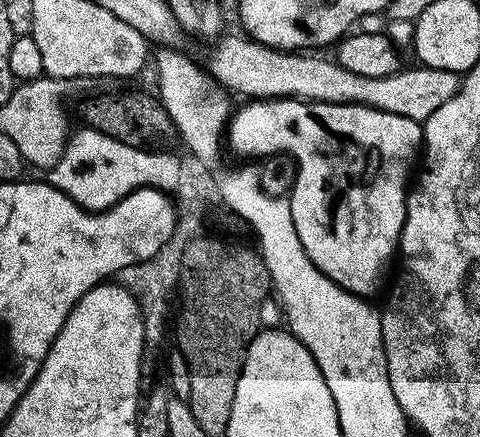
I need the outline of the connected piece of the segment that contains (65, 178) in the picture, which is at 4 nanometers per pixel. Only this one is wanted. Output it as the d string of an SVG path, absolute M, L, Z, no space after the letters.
M89 127L77 133L67 140L61 159L49 170L48 181L82 208L102 212L137 189L176 189L180 163L174 153L137 149Z

